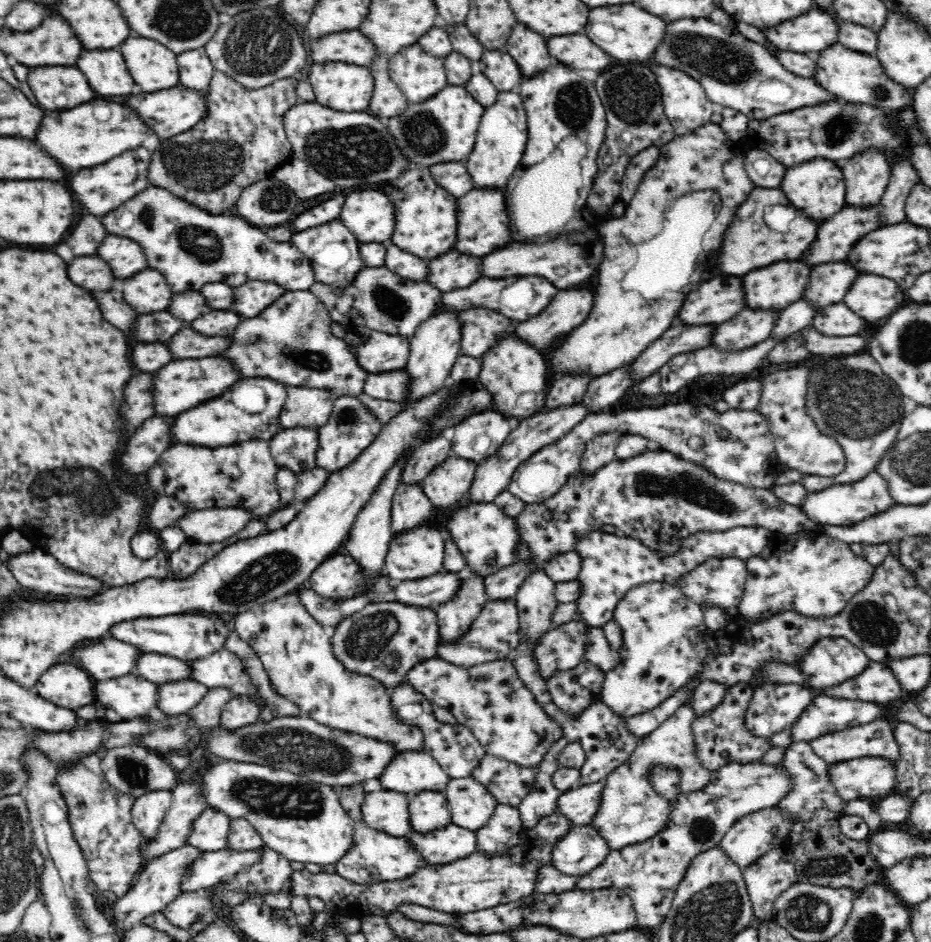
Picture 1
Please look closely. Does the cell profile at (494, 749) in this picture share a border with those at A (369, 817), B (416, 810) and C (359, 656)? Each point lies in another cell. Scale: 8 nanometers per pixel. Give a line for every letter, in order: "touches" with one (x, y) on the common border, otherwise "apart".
A: apart
B: apart
C: touches (415, 665)

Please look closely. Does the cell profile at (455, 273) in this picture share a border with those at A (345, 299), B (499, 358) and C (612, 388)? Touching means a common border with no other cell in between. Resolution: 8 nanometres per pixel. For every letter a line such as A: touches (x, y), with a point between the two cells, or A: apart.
A: touches (432, 286)
B: apart
C: apart

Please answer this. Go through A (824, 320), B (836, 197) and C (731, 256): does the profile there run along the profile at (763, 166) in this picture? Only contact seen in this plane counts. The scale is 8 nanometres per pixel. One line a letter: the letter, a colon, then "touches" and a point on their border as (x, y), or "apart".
A: apart
B: touches (782, 177)
C: touches (766, 187)

